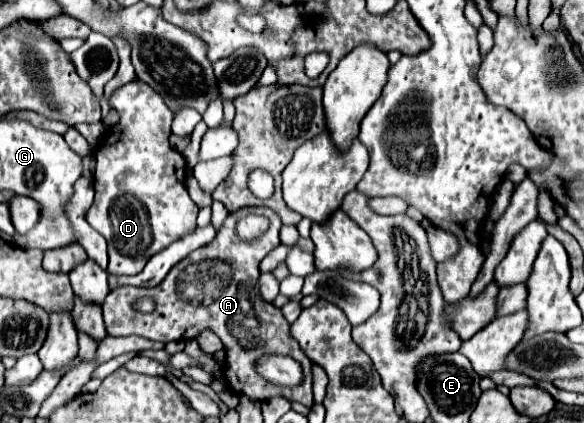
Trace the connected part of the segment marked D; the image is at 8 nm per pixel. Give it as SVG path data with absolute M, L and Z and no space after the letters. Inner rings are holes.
M130 81L112 93L110 105L118 111L120 121L110 127L104 139L92 149L92 155L96 159L96 199L88 211L88 223L108 241L108 273L136 275L144 269L152 255L166 249L170 243L188 235L196 227L196 217L200 209L190 199L184 185L188 169L186 159L182 157L182 153L172 149L168 141L174 115L164 105L164 99L160 99L160 95L156 95L156 91L152 91L152 87L148 87L144 81Z

